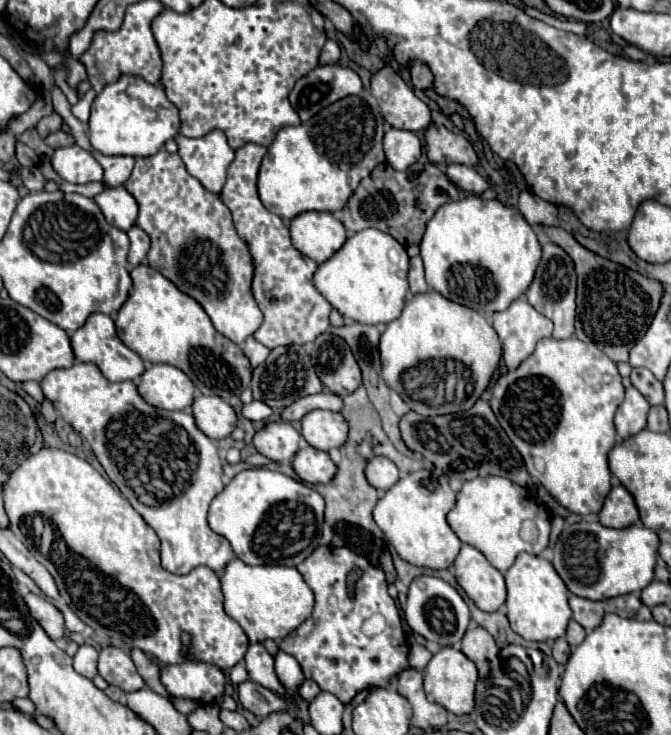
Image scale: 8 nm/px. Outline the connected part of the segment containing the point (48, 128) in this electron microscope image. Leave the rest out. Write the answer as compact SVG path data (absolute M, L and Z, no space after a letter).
M53 113L53 117L43 117L43 119L37 123L37 131L39 131L41 137L47 137L49 133L57 131L61 125L63 125L63 119Z

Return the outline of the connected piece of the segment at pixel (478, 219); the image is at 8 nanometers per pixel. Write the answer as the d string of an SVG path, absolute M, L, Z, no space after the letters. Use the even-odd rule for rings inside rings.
M467 195L465 199L439 207L439 211L435 211L435 215L429 219L419 247L427 285L439 291L443 297L471 307L479 313L503 311L515 299L519 299L529 289L541 259L541 245L537 241L537 235L523 219L523 215L497 199L481 199L479 195Z

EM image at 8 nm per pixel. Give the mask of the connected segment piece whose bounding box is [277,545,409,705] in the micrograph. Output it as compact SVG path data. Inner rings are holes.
M321 545L297 565L297 571L315 593L315 609L301 627L277 645L299 661L307 679L315 681L321 691L333 693L347 705L359 691L387 687L395 673L407 669L409 645L405 641L399 609L387 593L383 569L373 567L365 557L355 555L347 547L331 549ZM353 569L361 569L363 573L355 585L349 585L347 577ZM371 615L377 617L379 635L367 637L361 633L361 623Z

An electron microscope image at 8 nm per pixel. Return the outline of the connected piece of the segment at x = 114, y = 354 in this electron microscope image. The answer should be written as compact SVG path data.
M93 313L93 315L89 315L87 321L85 321L85 325L79 327L71 335L71 347L73 347L73 353L75 353L77 361L95 363L109 381L137 379L145 371L145 365L143 365L141 357L135 351L131 351L125 343L121 343L121 339L115 333L113 319L109 315L105 315L105 313Z

